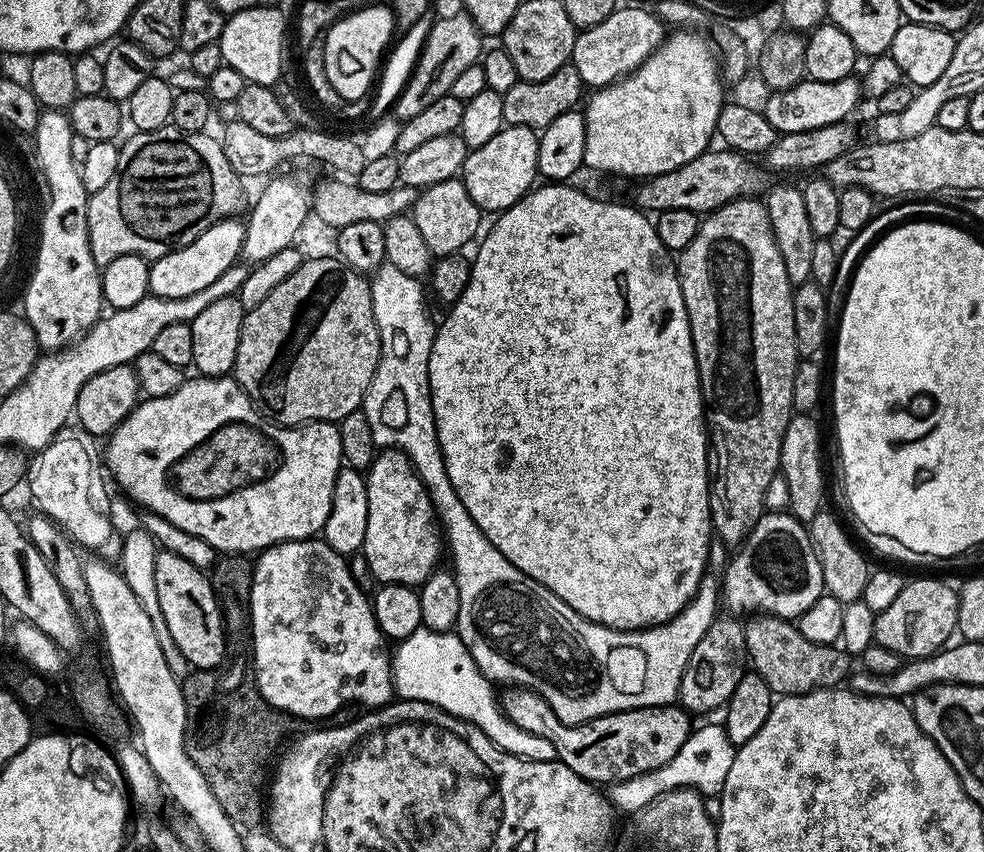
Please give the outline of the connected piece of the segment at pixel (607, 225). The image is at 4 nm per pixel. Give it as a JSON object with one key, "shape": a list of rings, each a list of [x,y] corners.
{"shape":[[[544,182],[539,186],[533,187],[521,198],[517,204],[510,206],[506,211],[499,213],[492,224],[492,229],[488,233],[483,233],[479,241],[480,249],[476,252],[476,260],[471,261],[472,273],[470,282],[466,290],[456,299],[455,304],[447,309],[448,317],[444,321],[439,321],[436,328],[436,336],[432,339],[432,349],[430,350],[430,362],[428,363],[428,392],[432,396],[432,413],[436,419],[436,433],[440,449],[446,462],[446,474],[450,474],[450,482],[462,498],[462,506],[470,510],[470,518],[490,538],[490,542],[500,553],[503,554],[522,574],[534,578],[546,590],[558,594],[570,610],[578,610],[582,618],[586,618],[595,624],[605,624],[618,630],[638,630],[639,628],[654,628],[657,624],[664,624],[667,620],[672,620],[682,611],[687,604],[694,598],[698,586],[704,577],[704,569],[710,561],[708,555],[708,543],[714,540],[712,530],[712,515],[708,505],[708,493],[710,491],[710,475],[708,476],[708,436],[704,433],[706,429],[706,413],[704,410],[704,396],[700,393],[700,371],[696,365],[696,348],[692,345],[692,335],[690,334],[690,322],[686,314],[686,306],[682,298],[680,289],[680,275],[676,272],[676,265],[673,257],[667,248],[662,246],[662,242],[656,233],[656,225],[645,213],[635,207],[624,204],[607,204],[604,200],[595,200],[592,196],[587,196],[584,192],[579,192],[568,182]]]}

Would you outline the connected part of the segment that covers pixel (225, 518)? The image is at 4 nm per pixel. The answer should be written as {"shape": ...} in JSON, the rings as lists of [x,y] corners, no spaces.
{"shape":[[[197,375],[195,379],[185,379],[184,383],[178,386],[178,390],[174,390],[174,394],[166,394],[162,398],[150,396],[141,399],[128,417],[113,429],[106,440],[109,468],[107,471],[110,476],[112,471],[113,478],[128,491],[130,499],[137,500],[144,507],[145,513],[166,518],[166,522],[174,522],[174,526],[178,526],[178,530],[186,530],[186,534],[206,538],[206,542],[210,542],[210,546],[214,546],[220,554],[224,552],[256,554],[272,544],[281,544],[284,540],[307,540],[323,533],[326,518],[330,518],[330,502],[334,498],[334,478],[338,478],[344,464],[339,427],[332,422],[309,422],[303,426],[285,426],[269,419],[246,395],[235,379],[228,376],[202,375]]]}

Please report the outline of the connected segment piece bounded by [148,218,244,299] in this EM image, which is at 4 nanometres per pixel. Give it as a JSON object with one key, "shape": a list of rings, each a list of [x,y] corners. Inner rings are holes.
{"shape":[[[236,218],[219,220],[210,226],[190,246],[174,250],[151,261],[148,270],[148,290],[162,299],[182,299],[197,294],[221,277],[227,268],[241,259],[244,247],[244,224]]]}

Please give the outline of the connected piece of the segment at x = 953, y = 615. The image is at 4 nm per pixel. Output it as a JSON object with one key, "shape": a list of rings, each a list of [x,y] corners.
{"shape":[[[911,580],[905,583],[902,594],[894,598],[891,606],[886,606],[886,610],[875,613],[874,620],[876,625],[873,626],[872,632],[875,643],[886,646],[886,650],[894,650],[901,658],[908,660],[917,660],[923,656],[932,656],[939,652],[953,639],[956,632],[956,623],[958,622],[958,598],[956,597],[957,589],[951,588],[944,580]]]}

